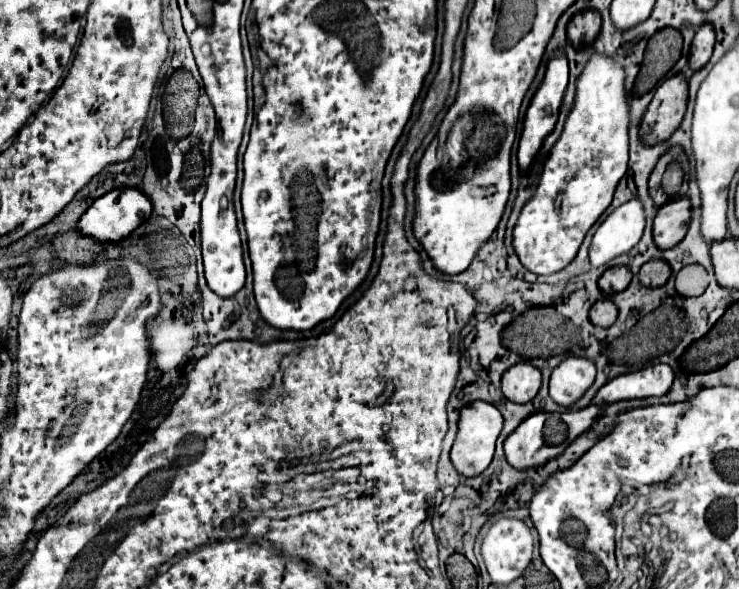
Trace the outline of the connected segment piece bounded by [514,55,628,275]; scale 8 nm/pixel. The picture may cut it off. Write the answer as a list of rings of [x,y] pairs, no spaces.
[[[594,55],[576,85],[574,107],[566,119],[564,131],[552,147],[544,165],[534,197],[524,205],[514,227],[514,249],[526,269],[536,275],[550,275],[562,271],[578,253],[588,229],[612,203],[614,189],[628,169],[628,103],[624,91],[624,69],[610,57]]]

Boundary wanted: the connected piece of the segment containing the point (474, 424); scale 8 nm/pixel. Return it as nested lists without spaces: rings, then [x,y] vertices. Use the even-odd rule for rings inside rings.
[[[474,401],[460,411],[458,435],[456,435],[456,441],[454,441],[452,451],[450,451],[450,461],[460,475],[476,477],[490,465],[492,455],[494,455],[496,439],[502,431],[502,423],[504,423],[504,419],[502,419],[500,411],[494,405],[484,403],[484,401]]]

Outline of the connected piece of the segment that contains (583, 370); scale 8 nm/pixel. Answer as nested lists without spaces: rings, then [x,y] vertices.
[[[568,357],[552,371],[550,397],[562,407],[570,407],[588,391],[594,377],[596,367],[590,359]]]

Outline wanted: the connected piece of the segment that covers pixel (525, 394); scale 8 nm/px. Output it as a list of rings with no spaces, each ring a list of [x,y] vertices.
[[[518,363],[502,375],[502,393],[512,403],[528,403],[538,395],[540,371],[530,363]]]

